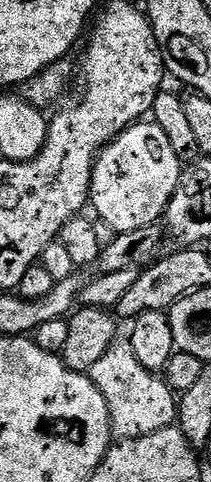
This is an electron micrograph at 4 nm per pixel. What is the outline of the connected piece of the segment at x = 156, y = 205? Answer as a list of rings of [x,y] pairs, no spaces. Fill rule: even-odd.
[[[142,122],[123,130],[97,155],[93,167],[89,204],[97,211],[96,219],[117,234],[154,227],[164,217],[179,186],[182,167],[158,124]]]

